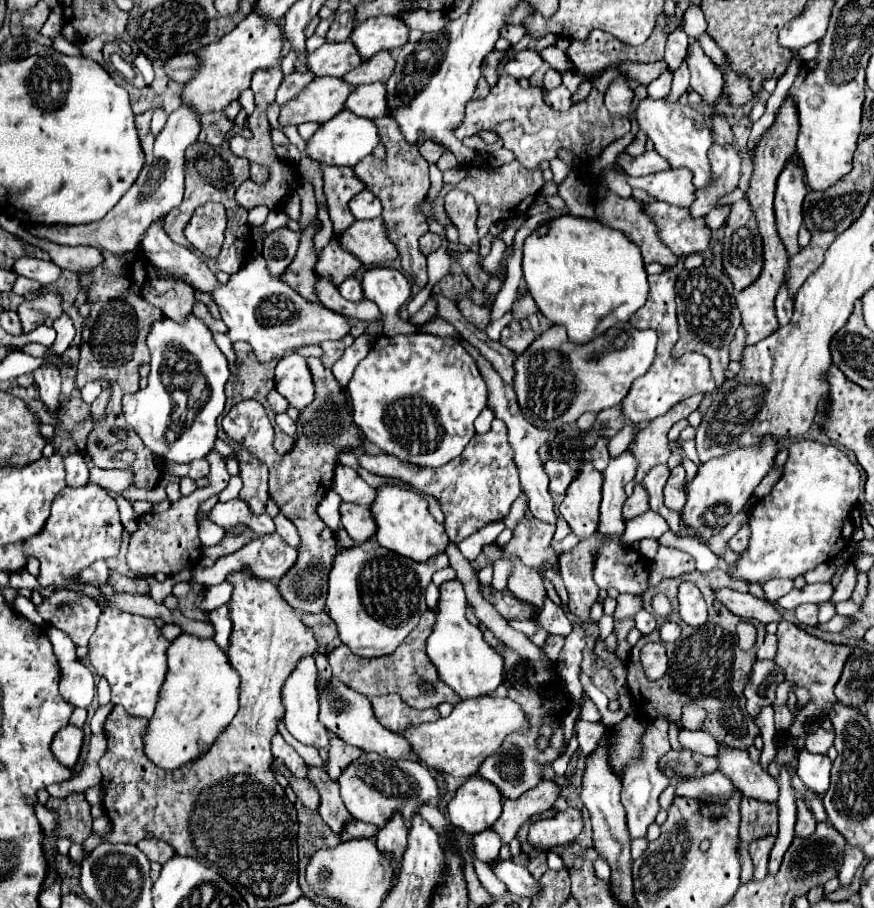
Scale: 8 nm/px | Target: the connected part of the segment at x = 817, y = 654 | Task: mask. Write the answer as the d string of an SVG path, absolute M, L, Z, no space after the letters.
M782 620L780 626L778 626L778 652L776 652L776 658L774 662L780 664L786 672L786 680L792 680L796 686L802 686L802 688L808 688L810 694L812 694L812 702L802 708L802 710L796 710L796 722L792 724L788 736L790 736L790 742L796 746L796 748L802 748L804 746L804 738L806 738L806 732L804 732L804 722L806 718L822 718L826 716L832 706L836 704L836 696L834 696L834 686L836 682L840 680L840 674L842 674L842 668L848 660L848 656L852 654L852 646L844 646L844 644L830 644L830 642L824 642L824 640L818 640L810 634L806 634L804 630L800 630L796 624L792 622L786 622Z

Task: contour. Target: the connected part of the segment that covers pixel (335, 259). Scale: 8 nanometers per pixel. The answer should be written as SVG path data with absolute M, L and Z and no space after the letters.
M332 240L320 252L314 272L320 278L332 282L334 286L340 286L344 282L344 278L352 276L358 268L360 268L360 262L356 262L356 258L352 258L352 254L344 254L344 250L340 250L340 246L336 246L336 240Z

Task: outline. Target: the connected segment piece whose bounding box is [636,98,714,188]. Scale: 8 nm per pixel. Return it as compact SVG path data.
M644 98L638 106L636 112L638 126L648 134L648 138L654 142L654 148L668 158L668 162L674 168L688 168L694 174L694 186L696 188L706 188L712 182L712 172L710 172L710 160L708 160L708 148L712 146L712 130L708 126L708 120L688 104L668 104L664 100L650 100Z

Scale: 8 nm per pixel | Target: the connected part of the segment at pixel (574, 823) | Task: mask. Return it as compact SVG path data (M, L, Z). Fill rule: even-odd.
M566 808L554 818L532 822L528 844L548 854L556 846L568 846L570 842L574 842L582 830L582 824L582 812L578 808Z

